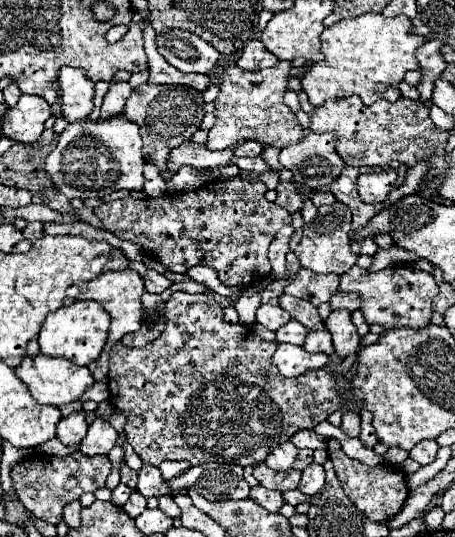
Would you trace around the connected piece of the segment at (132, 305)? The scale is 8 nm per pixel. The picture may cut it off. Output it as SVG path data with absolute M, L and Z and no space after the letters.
M125 270L125 272L103 272L99 278L89 280L89 282L79 282L69 286L67 296L75 298L75 300L95 300L99 302L111 316L111 323L108 331L107 343L103 349L101 356L88 365L93 372L96 382L107 381L109 370L110 351L121 338L123 334L129 332L137 332L141 328L141 318L145 316L145 306L141 304L141 296L145 292L145 284L143 278L135 272L135 270Z

